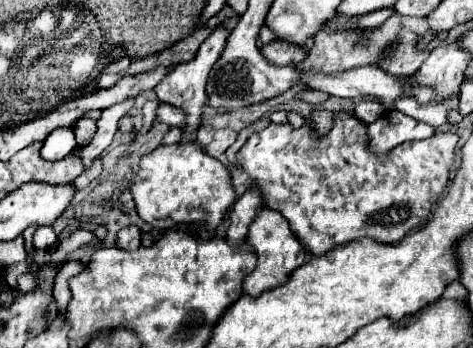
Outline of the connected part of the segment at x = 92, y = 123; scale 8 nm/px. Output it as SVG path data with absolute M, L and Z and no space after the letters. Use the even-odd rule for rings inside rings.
M82 118L82 120L74 126L74 134L76 134L78 146L90 144L92 136L96 134L96 130L98 130L98 122L96 122L96 120L92 120L92 118Z

